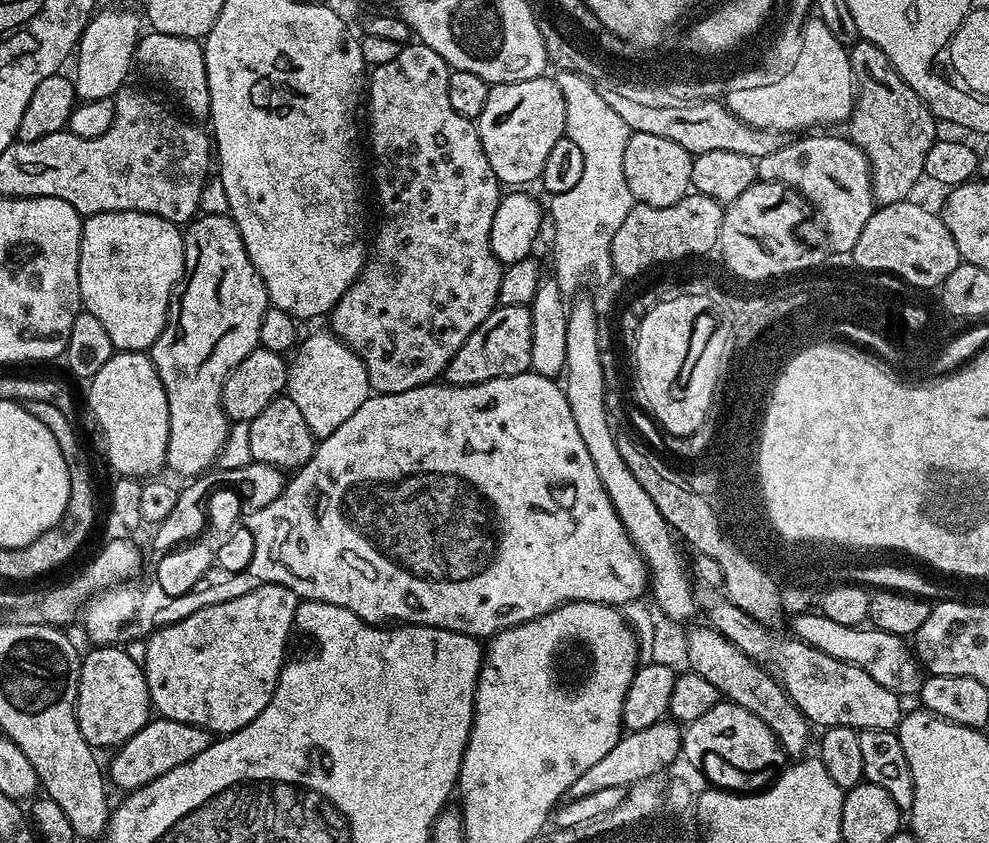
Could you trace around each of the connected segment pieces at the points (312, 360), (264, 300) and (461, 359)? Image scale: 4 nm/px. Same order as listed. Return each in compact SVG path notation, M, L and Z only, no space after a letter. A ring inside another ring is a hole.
M313 331L312 336L297 343L291 353L286 395L292 399L294 406L298 406L302 418L306 418L306 426L310 426L313 436L317 438L334 434L334 430L338 430L338 426L342 426L342 422L346 422L346 418L352 417L354 410L358 410L358 406L362 406L362 402L368 400L371 392L368 371L362 358L358 358L358 354L354 354L354 350L347 348L331 331Z
M197 215L191 221L190 227L184 232L184 273L180 281L174 286L172 297L168 303L168 321L162 330L162 334L152 343L150 355L152 364L158 370L158 378L162 382L162 390L166 390L166 406L170 410L170 430L168 431L168 445L166 446L166 468L172 472L192 472L188 474L203 474L217 463L220 451L224 449L224 443L228 437L230 421L228 415L222 410L220 399L222 398L222 386L226 378L250 354L260 343L258 338L258 326L262 326L262 314L270 307L268 300L269 285L254 270L250 262L250 254L246 254L246 246L242 242L242 234L238 226L233 222L231 215Z
M527 304L522 305L502 305L496 307L462 342L458 354L450 358L446 366L443 379L449 384L458 386L470 386L478 382L486 382L494 378L506 378L514 374L522 374L531 369L530 346L532 345L532 310Z

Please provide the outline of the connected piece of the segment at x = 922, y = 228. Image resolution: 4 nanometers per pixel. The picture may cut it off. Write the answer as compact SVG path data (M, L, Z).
M909 198L897 204L877 207L866 226L862 226L862 234L858 234L850 260L871 272L890 272L916 288L936 290L946 278L950 278L950 274L954 274L962 261L958 246L954 246L954 238L950 238L950 230L946 230L943 219L916 202Z

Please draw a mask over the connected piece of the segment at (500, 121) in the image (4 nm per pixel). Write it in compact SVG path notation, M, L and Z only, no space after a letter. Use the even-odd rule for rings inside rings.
M544 74L530 81L491 85L486 107L478 121L482 150L486 150L486 158L490 158L490 170L494 170L494 174L504 186L528 186L531 180L539 181L554 142L558 142L558 138L566 134L565 126L566 102L562 98L562 90L558 90L555 79Z

